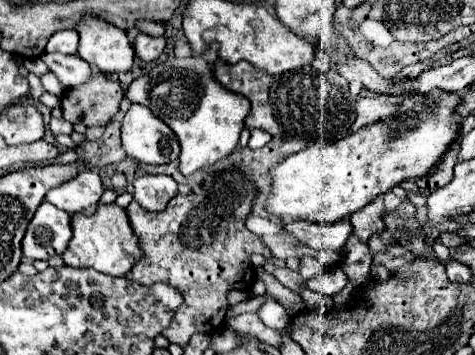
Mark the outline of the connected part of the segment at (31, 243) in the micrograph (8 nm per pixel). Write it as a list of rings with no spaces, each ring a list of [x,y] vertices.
[[[42,202],[28,224],[22,240],[22,252],[30,260],[48,260],[62,256],[70,242],[70,214]]]

